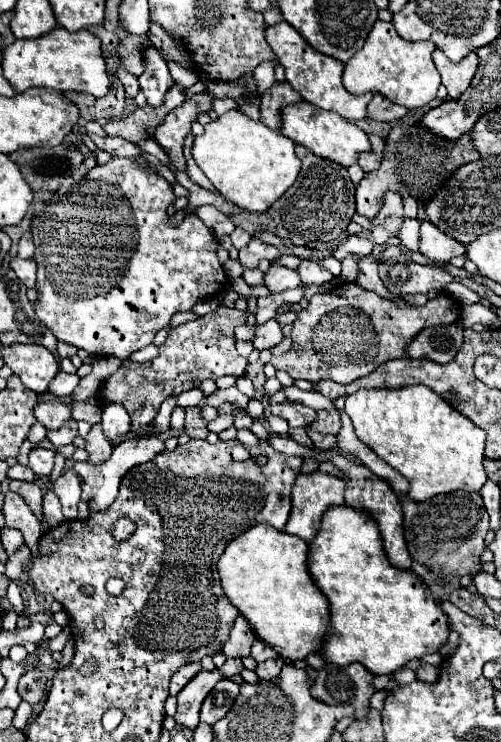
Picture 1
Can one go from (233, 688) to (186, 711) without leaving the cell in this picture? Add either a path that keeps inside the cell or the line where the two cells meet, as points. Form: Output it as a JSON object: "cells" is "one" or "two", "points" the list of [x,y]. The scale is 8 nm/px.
{"cells":"two","points":[[200,722],[200,710],[203,706],[203,701],[213,690],[213,687],[224,678]]}

